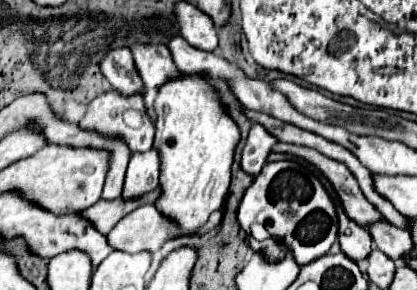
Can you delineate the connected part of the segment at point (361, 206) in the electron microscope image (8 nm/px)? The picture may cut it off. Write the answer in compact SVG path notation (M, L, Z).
M278 143L274 145L276 153L290 153L294 157L300 157L308 163L312 163L334 187L334 191L338 193L338 199L344 207L344 211L348 213L348 217L366 227L368 223L374 223L378 219L382 219L382 215L374 209L374 205L370 205L366 201L366 197L362 195L358 183L354 181L354 175L340 163L336 163L334 159L324 157L322 153L310 149L310 147L300 147L300 145L288 145L288 143Z

